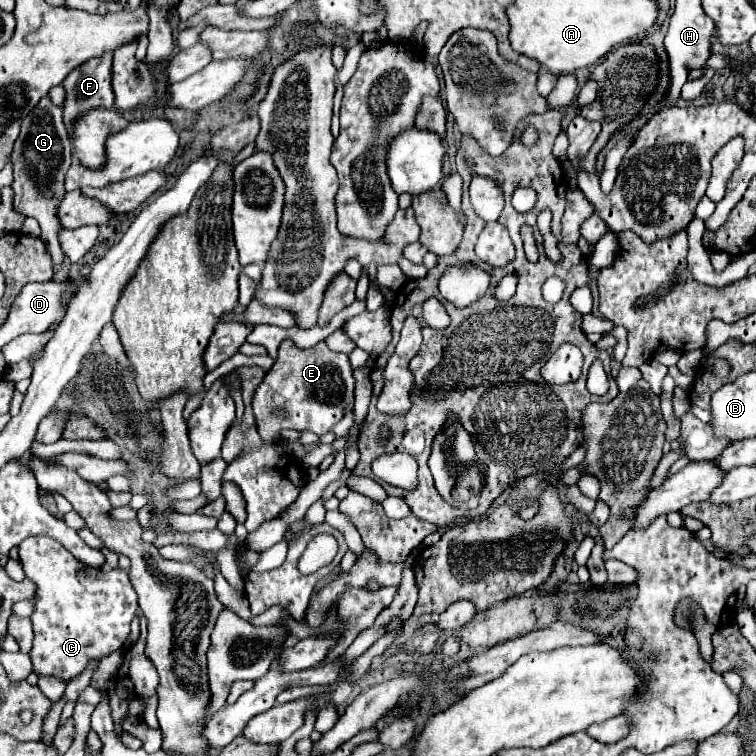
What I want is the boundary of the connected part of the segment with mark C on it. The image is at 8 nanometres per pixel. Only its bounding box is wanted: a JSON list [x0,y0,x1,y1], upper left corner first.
[18,536,138,680]

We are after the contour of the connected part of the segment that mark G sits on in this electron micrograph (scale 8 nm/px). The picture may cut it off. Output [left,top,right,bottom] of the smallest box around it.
[12,98,72,274]

